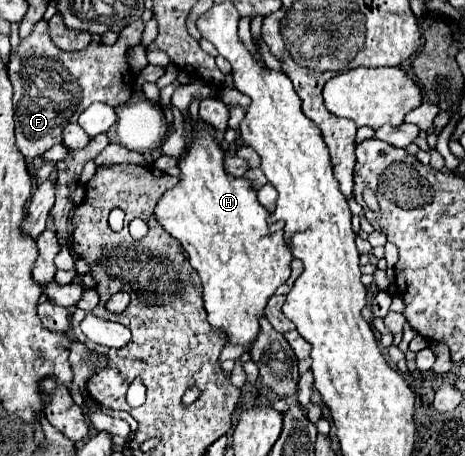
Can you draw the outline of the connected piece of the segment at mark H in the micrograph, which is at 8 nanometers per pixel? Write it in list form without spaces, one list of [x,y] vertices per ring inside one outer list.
[[[191,129],[191,141],[183,157],[177,161],[177,167],[181,171],[179,183],[161,195],[153,217],[189,253],[191,265],[203,281],[203,299],[209,325],[223,329],[229,337],[229,343],[243,345],[245,353],[241,361],[249,361],[247,347],[259,333],[259,317],[263,317],[263,309],[275,289],[289,279],[289,263],[293,261],[293,257],[289,257],[289,247],[285,245],[281,221],[269,223],[271,213],[257,201],[257,189],[253,187],[253,181],[247,177],[239,179],[229,175],[223,161],[225,151],[219,141],[209,131]]]

